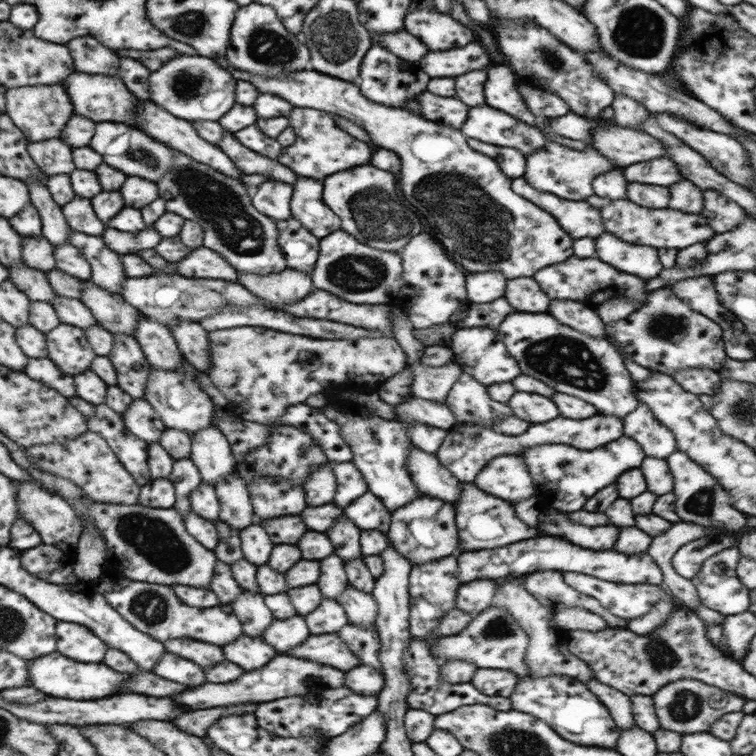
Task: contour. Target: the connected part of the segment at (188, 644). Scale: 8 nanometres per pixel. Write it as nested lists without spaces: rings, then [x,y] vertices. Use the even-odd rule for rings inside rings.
[[[189,638],[168,639],[163,642],[166,651],[196,662],[198,666],[220,664],[225,658],[221,646]]]

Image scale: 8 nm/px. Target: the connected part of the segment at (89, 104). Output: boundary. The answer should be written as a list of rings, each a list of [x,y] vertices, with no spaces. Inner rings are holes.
[[[74,72],[64,81],[66,90],[70,94],[74,112],[86,118],[92,118],[94,122],[122,122],[130,125],[135,124],[134,106],[138,104],[136,96],[126,90],[122,80],[118,76],[104,76],[104,74],[84,74]]]

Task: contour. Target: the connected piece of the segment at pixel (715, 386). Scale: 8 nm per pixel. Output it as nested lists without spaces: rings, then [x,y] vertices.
[[[680,369],[672,378],[684,390],[697,395],[712,395],[720,390],[721,385],[719,372],[710,369]]]

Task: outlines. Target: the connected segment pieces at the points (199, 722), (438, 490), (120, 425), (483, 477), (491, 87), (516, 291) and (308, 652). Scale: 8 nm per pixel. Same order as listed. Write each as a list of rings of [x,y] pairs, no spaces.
[[[259,703],[236,704],[236,706],[222,706],[222,708],[210,708],[210,710],[196,710],[196,712],[188,712],[182,714],[178,718],[174,718],[174,724],[184,732],[196,734],[196,736],[204,736],[208,732],[208,728],[220,718],[220,716],[232,716],[232,714],[244,714],[244,712],[255,712]]]
[[[412,444],[407,456],[407,469],[414,485],[422,495],[439,498],[448,504],[458,504],[462,494],[462,482],[454,479],[433,454],[424,452]]]
[[[104,403],[95,405],[94,414],[86,419],[88,432],[100,434],[106,442],[110,442],[110,446],[114,446],[114,450],[118,450],[118,454],[122,454],[122,463],[138,484],[145,486],[151,482],[148,461],[150,444],[128,429],[121,414]]]
[[[520,454],[502,455],[487,462],[482,467],[473,484],[483,492],[510,503],[526,501],[530,496],[538,496],[534,479]]]
[[[506,66],[490,68],[484,92],[486,92],[488,106],[498,108],[526,124],[532,124],[532,126],[536,124],[536,115],[528,110],[524,98],[516,90],[516,76],[512,74],[510,68]]]
[[[514,278],[506,286],[504,298],[512,304],[514,310],[526,312],[546,312],[550,306],[550,298],[538,288],[532,278]]]
[[[336,633],[310,635],[297,647],[284,653],[312,662],[327,664],[343,671],[350,670],[359,664],[357,656],[339,636],[336,636]]]

